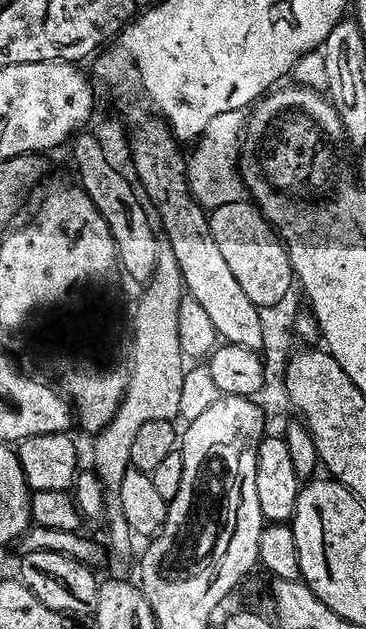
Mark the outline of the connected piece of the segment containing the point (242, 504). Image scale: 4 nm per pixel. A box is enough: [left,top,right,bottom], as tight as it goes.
[178,394,265,546]

